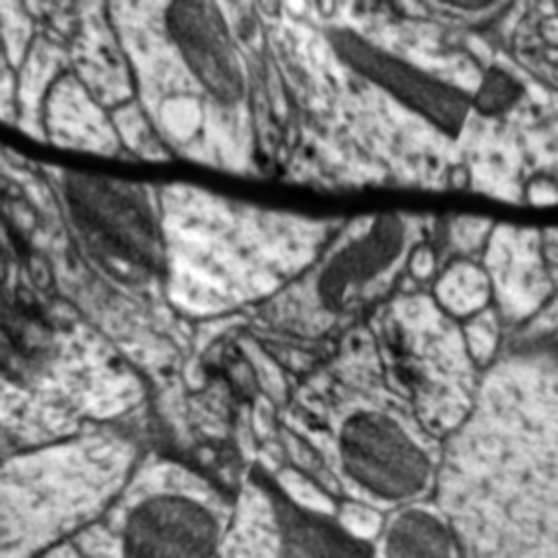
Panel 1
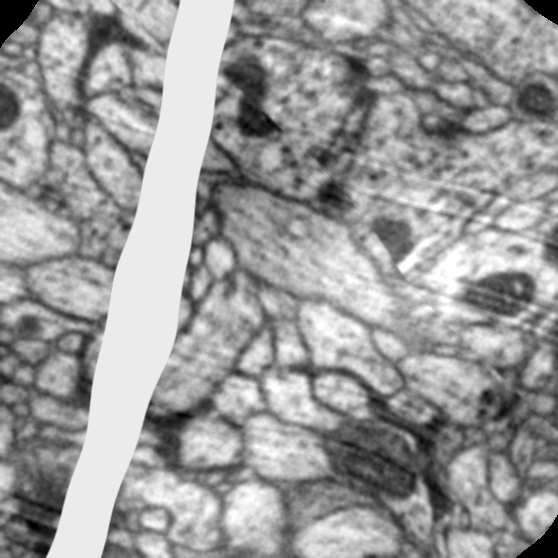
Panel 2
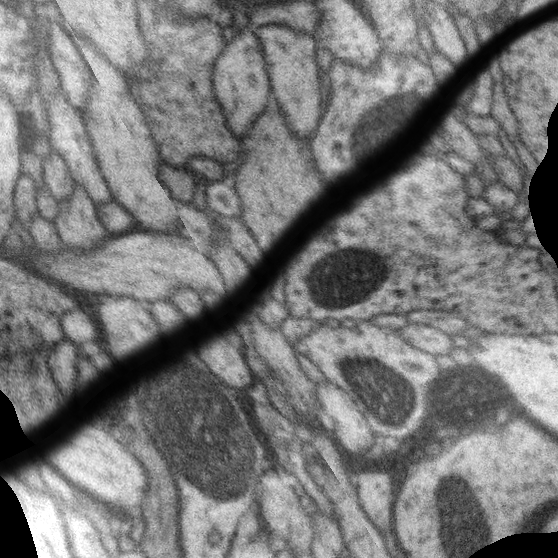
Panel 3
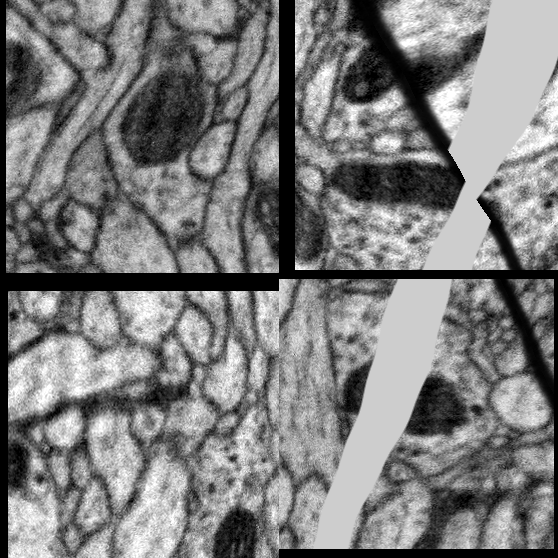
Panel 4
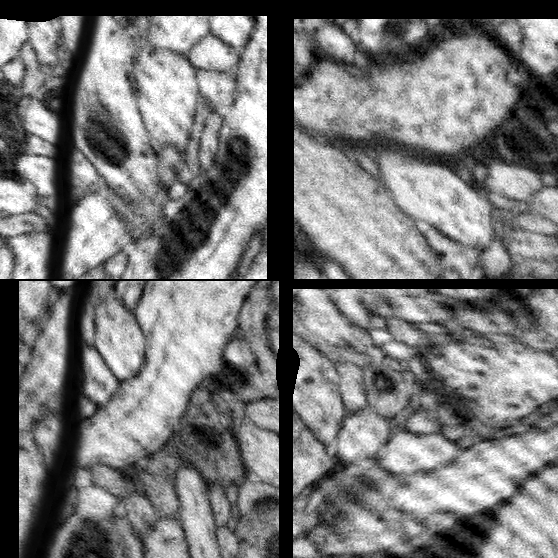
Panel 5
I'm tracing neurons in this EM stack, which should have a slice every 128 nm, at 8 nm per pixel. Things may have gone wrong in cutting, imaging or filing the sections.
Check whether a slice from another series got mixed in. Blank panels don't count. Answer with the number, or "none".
1

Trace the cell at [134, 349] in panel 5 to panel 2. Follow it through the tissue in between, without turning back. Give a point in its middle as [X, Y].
[284, 453]

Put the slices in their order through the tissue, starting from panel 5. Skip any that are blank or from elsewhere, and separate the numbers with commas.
5, 4, 3, 2

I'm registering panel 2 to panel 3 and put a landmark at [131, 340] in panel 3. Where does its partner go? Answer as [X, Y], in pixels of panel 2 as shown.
[193, 443]

